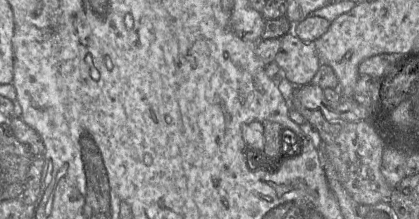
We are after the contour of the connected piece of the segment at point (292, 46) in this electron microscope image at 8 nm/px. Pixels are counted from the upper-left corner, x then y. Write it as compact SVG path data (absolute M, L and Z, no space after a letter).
M293 32L281 38L281 48L274 61L285 72L287 89L294 89L294 87L310 84L321 65L314 41L304 42Z

